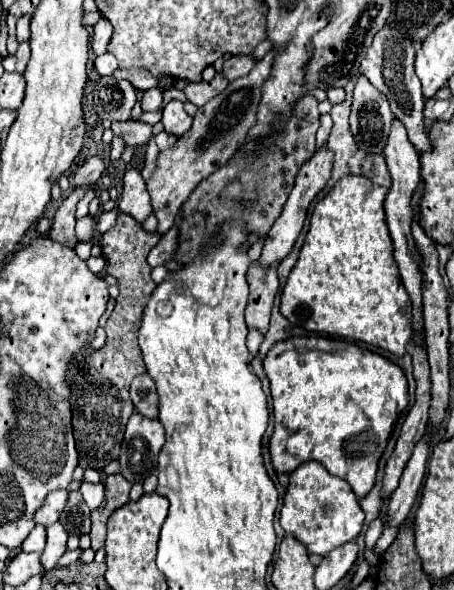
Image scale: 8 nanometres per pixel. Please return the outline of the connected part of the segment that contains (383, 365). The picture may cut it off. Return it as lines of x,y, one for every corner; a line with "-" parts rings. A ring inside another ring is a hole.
300,336
276,342
264,358
264,372
270,380
274,406
274,434
270,438
270,456
276,472
294,472
308,460
318,460
332,476
346,480
358,498
364,498
376,480
378,460
386,448
392,424
398,412
408,406
408,384
402,368
388,358
342,340

